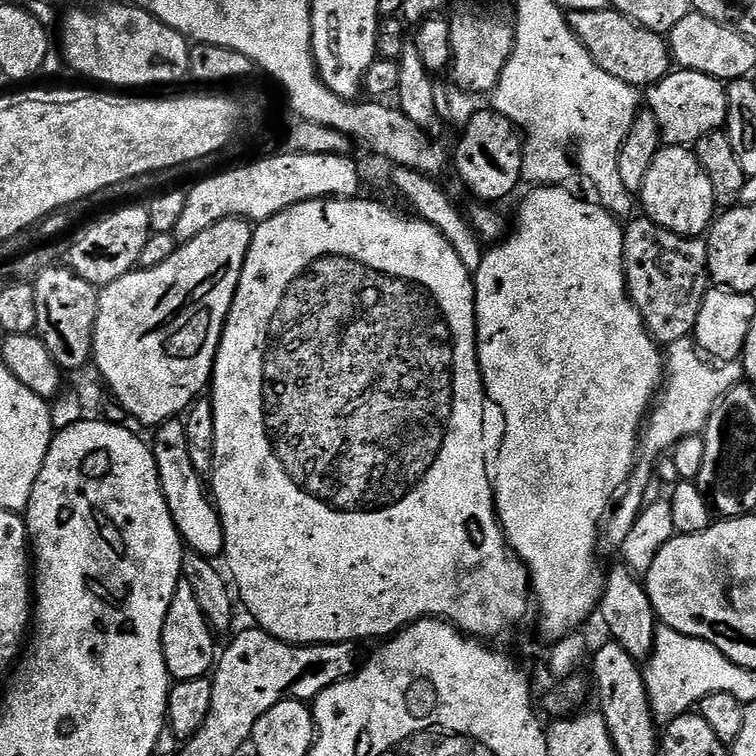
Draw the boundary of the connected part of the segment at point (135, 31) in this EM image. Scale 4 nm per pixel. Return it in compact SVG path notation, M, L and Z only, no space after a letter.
M131 3L108 4L101 12L72 12L63 17L63 59L67 67L116 90L136 90L143 84L172 84L188 76L189 41L144 8Z

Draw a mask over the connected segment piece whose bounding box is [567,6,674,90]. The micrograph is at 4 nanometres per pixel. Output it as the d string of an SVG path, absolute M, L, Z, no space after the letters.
M609 6L585 12L574 10L567 13L567 18L570 30L574 30L576 37L588 48L594 62L598 62L606 74L614 74L614 78L622 78L622 82L644 90L673 71L672 50L668 47L667 39L661 33L646 30L641 24L634 23L615 8Z

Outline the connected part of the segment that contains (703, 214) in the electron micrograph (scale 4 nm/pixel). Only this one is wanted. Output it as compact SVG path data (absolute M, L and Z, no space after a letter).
M664 146L660 153L650 162L650 170L646 173L646 182L642 182L638 200L644 203L643 215L649 220L658 222L658 226L666 226L666 230L674 230L679 236L703 237L712 226L717 215L714 186L710 186L710 178L706 178L706 170L698 162L695 151L688 146Z

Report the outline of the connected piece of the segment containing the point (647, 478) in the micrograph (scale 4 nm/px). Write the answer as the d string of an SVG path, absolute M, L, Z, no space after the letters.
M692 338L667 345L666 368L666 383L642 429L636 464L602 525L603 547L612 550L620 549L622 542L626 542L638 514L644 509L646 486L657 475L656 456L662 455L663 452L664 455L671 453L676 444L682 442L682 438L701 435L710 422L710 414L716 409L718 402L731 388L737 387L745 379L739 359L713 362L702 355L701 349Z

